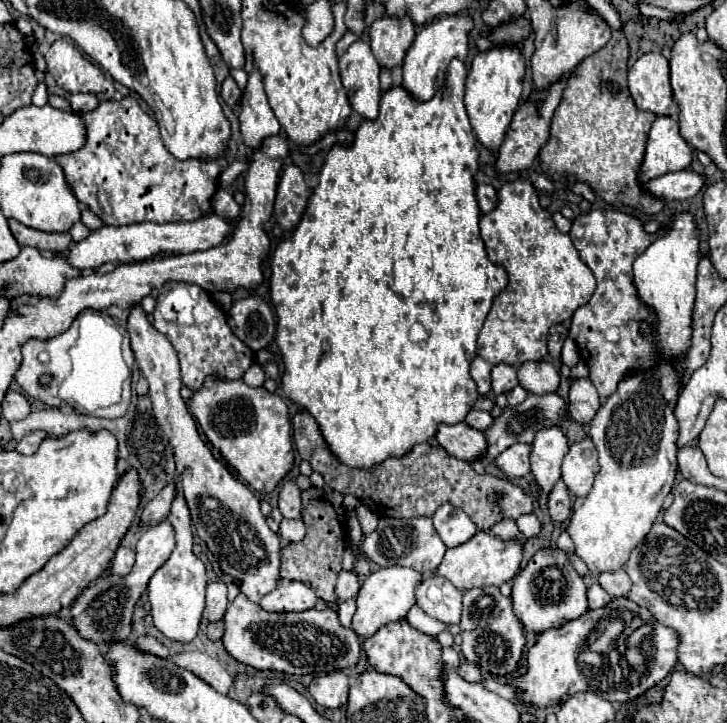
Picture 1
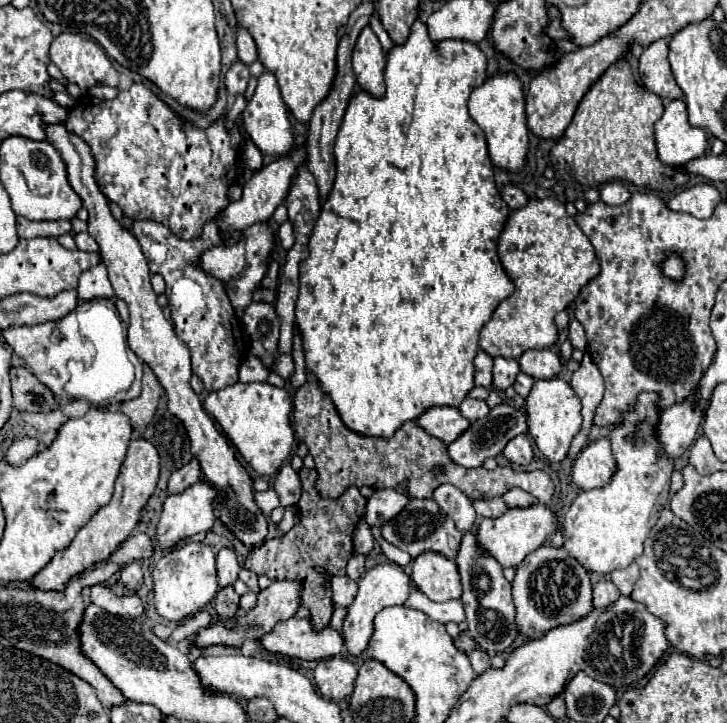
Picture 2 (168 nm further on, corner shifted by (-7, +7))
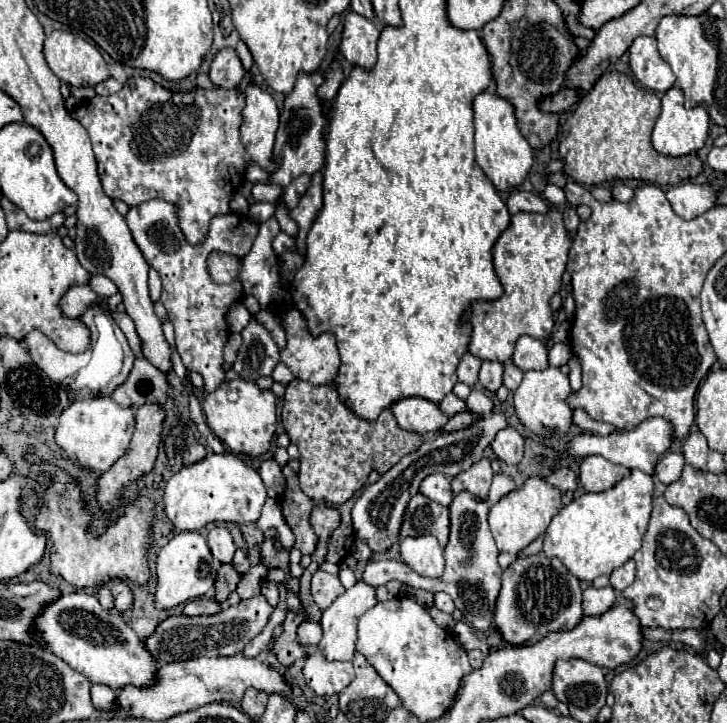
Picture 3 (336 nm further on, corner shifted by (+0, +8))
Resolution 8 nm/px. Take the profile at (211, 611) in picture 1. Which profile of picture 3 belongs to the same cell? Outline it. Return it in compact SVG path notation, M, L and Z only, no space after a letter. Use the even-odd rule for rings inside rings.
M223 525L211 529L211 533L207 535L207 543L209 543L209 549L213 551L213 557L221 565L233 561L233 551L235 551L233 537L231 537L231 533Z

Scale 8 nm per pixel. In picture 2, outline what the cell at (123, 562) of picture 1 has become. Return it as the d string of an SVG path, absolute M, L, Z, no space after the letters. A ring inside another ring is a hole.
M132 562L122 568L120 572L120 582L124 588L136 592L142 586L142 566L138 562Z

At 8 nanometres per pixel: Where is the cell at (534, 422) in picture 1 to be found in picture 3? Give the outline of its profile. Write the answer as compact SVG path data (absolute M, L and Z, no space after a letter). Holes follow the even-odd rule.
M489 413L475 419L471 427L465 427L461 431L453 433L425 433L425 443L411 455L405 455L391 471L383 473L377 483L371 487L365 487L361 497L353 505L353 529L355 535L365 539L371 547L371 551L379 553L389 549L393 543L399 541L399 527L403 521L403 511L409 503L409 499L417 493L421 481L431 473L443 473L447 477L455 477L463 471L467 471L473 463L483 459L483 451L493 443L497 431L507 427L507 417L503 413Z

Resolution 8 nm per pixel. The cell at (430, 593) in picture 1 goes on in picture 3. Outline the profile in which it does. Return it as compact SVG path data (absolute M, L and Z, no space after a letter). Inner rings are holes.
M433 535L407 537L401 541L401 559L421 577L441 577L445 569L443 549Z

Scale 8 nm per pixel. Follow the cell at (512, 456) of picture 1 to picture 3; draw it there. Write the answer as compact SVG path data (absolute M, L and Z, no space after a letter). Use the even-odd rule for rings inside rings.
M507 427L497 433L495 441L491 443L491 449L501 461L509 465L517 465L523 459L523 443L525 439L519 435L519 431L515 431L513 427Z

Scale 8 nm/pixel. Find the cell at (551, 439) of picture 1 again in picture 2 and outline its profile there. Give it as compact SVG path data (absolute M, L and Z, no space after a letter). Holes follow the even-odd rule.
M550 378L550 380L536 380L530 394L526 396L526 420L528 420L528 432L536 440L540 452L550 462L560 462L566 458L572 438L578 434L582 424L580 414L580 398L572 390L572 386L562 378Z

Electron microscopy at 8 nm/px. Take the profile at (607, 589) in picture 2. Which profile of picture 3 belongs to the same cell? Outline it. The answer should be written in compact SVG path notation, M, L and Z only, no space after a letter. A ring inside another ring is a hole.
M611 585L595 589L587 587L583 591L583 613L585 615L601 615L615 603L615 591Z

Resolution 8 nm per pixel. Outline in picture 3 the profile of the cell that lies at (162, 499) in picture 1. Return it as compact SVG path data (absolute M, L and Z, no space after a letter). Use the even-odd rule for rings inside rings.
M195 443L195 445L191 445L191 447L187 449L187 453L183 455L183 465L193 465L193 463L199 463L201 459L205 459L205 455L207 455L207 449L205 449L203 445Z

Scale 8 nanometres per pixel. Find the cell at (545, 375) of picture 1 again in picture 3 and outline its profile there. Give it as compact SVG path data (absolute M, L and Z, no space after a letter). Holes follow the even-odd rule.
M519 337L519 341L515 343L515 353L513 353L513 363L521 369L521 371L541 371L545 367L549 367L547 363L547 349L539 339L533 337Z

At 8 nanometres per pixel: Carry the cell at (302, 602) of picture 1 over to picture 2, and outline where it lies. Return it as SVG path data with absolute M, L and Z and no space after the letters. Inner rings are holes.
M282 580L282 582L272 582L266 590L260 590L258 594L258 602L256 606L250 610L250 612L240 612L234 616L234 628L228 630L224 626L224 622L216 622L216 624L210 624L206 628L200 628L194 638L192 638L192 644L200 650L206 650L210 646L232 646L232 648L242 648L244 642L248 640L260 640L264 634L268 634L278 622L282 620L288 620L296 614L296 610L300 608L300 586L298 584L292 584L288 580Z

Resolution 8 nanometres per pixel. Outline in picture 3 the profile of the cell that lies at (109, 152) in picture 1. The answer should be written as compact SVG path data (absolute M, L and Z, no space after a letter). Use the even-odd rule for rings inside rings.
M129 77L119 93L113 95L95 95L93 99L81 103L71 111L73 119L77 119L89 133L103 191L111 199L121 199L129 207L137 207L137 203L145 203L145 199L165 199L177 207L177 221L181 223L181 231L187 243L201 243L207 237L209 221L217 215L229 213L229 197L231 197L231 177L229 167L235 157L235 181L239 171L245 173L245 163L249 163L249 155L239 141L239 125L241 125L241 109L245 107L243 95L237 89L213 89L205 91L197 87L191 93L169 93L161 85L153 83L145 77Z

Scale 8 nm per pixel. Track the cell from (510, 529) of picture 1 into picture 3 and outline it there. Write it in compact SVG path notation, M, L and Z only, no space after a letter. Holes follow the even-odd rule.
M481 459L469 471L459 473L451 481L453 493L457 495L457 491L473 491L473 495L477 495L477 499L485 499L487 501L491 477L493 477L493 471L491 471L491 465L489 465L489 459Z

